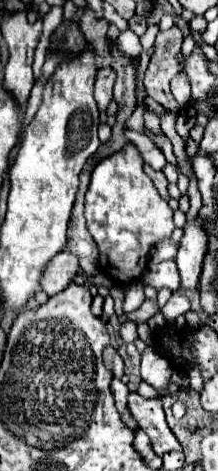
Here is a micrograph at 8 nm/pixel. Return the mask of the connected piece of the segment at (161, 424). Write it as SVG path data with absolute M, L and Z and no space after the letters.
M130 393L128 397L128 409L138 421L140 429L150 437L152 449L156 455L164 455L168 451L182 451L182 445L170 431L164 411L162 411L162 399L144 399L138 393Z

